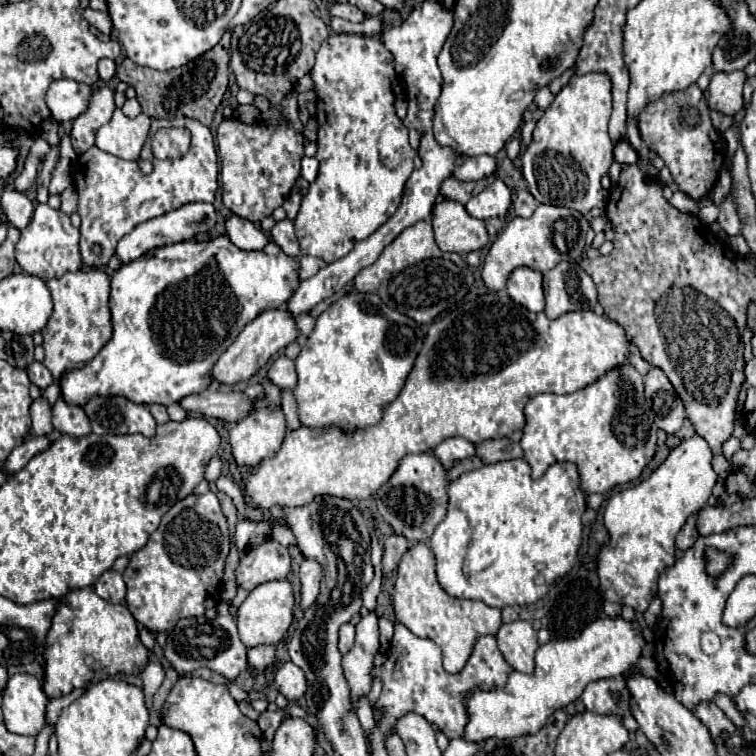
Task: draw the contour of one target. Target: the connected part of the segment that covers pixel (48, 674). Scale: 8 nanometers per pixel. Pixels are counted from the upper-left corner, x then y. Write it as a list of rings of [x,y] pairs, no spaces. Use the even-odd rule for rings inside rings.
[[[93,587],[73,589],[61,597],[53,627],[47,633],[43,691],[49,699],[57,699],[105,677],[141,675],[149,661],[151,653],[147,647],[141,647],[137,621],[125,603],[113,605],[103,601]]]

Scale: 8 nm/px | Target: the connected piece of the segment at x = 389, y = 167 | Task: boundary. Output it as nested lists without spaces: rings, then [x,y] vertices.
[[[331,35],[319,49],[311,79],[317,93],[317,161],[319,175],[301,201],[295,219],[295,235],[303,255],[313,255],[325,263],[333,263],[355,247],[355,241],[367,239],[379,229],[399,207],[403,187],[413,173],[413,157],[417,151],[409,145],[407,127],[395,113],[395,95],[391,81],[395,79],[395,59],[379,37],[363,35]]]

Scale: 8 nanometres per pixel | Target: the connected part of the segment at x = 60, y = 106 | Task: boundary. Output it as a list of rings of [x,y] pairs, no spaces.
[[[59,79],[53,81],[51,87],[47,89],[45,101],[53,119],[63,123],[73,121],[75,117],[87,111],[87,101],[91,99],[91,93],[93,93],[91,85],[83,85],[71,79]]]

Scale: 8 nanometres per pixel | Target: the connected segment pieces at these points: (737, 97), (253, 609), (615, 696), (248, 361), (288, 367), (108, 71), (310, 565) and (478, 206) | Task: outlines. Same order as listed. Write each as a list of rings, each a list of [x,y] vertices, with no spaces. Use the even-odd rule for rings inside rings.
[[[745,71],[733,73],[713,73],[709,83],[709,109],[735,117],[737,111],[743,107],[743,83],[747,75]]]
[[[289,579],[269,581],[255,587],[237,611],[237,629],[241,641],[247,647],[257,647],[265,643],[277,645],[287,635],[287,629],[293,623],[293,609],[295,609],[295,595],[293,595],[293,583]]]
[[[623,677],[593,681],[583,691],[581,701],[587,711],[593,713],[617,713],[619,717],[625,713],[629,715],[629,691],[623,685]]]
[[[271,309],[263,311],[257,319],[245,325],[245,329],[237,335],[237,339],[229,345],[229,349],[219,357],[219,361],[213,365],[211,379],[213,383],[221,385],[235,385],[239,381],[251,379],[279,349],[287,347],[297,337],[295,319],[285,309]]]
[[[281,355],[273,361],[273,365],[269,367],[269,373],[267,377],[277,385],[277,387],[287,387],[287,389],[293,389],[295,383],[297,383],[297,373],[295,373],[295,361]]]
[[[101,59],[99,61],[99,77],[101,81],[109,81],[115,75],[115,61],[113,59]]]
[[[303,559],[299,577],[301,577],[301,607],[307,609],[309,605],[315,603],[315,599],[319,595],[319,585],[323,579],[323,569],[321,569],[319,561]]]
[[[495,179],[487,189],[483,189],[479,195],[471,197],[471,201],[465,205],[467,213],[475,219],[489,219],[489,217],[505,217],[507,209],[511,205],[511,191],[501,179]]]

